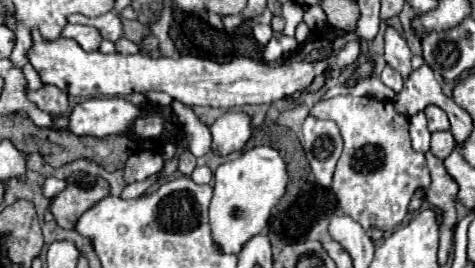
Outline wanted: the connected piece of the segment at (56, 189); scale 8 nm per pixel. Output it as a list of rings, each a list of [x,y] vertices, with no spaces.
[[[48,177],[48,179],[42,183],[42,195],[50,199],[52,195],[60,193],[64,187],[66,187],[66,181],[58,181],[54,179],[54,177]]]

